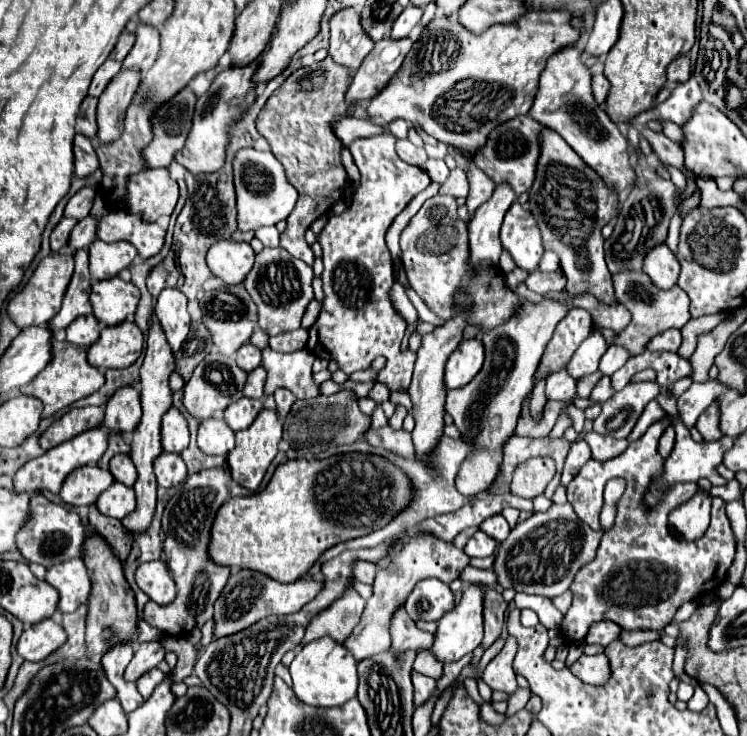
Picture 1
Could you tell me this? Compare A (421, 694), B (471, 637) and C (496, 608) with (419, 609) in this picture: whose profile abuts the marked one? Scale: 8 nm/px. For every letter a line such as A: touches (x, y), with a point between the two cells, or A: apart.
A: apart
B: touches (446, 613)
C: apart

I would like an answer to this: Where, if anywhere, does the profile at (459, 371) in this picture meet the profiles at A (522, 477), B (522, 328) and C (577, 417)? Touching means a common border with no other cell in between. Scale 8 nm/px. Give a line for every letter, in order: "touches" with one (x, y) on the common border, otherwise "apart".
A: apart
B: touches (478, 371)
C: apart

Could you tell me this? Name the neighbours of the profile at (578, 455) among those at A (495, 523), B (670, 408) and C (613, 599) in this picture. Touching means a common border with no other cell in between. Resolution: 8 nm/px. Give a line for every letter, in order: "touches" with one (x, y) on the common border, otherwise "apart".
A: apart
B: apart
C: touches (579, 470)

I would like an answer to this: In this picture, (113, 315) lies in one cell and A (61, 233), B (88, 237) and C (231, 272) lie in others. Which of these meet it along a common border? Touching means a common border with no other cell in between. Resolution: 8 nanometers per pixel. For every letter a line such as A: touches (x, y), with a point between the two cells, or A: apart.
A: apart
B: apart
C: apart

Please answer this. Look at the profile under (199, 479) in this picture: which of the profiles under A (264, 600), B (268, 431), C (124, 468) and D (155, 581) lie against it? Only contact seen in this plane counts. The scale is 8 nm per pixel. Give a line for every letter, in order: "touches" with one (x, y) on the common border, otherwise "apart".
A: touches (220, 593)
B: touches (228, 473)
C: apart
D: touches (175, 585)

